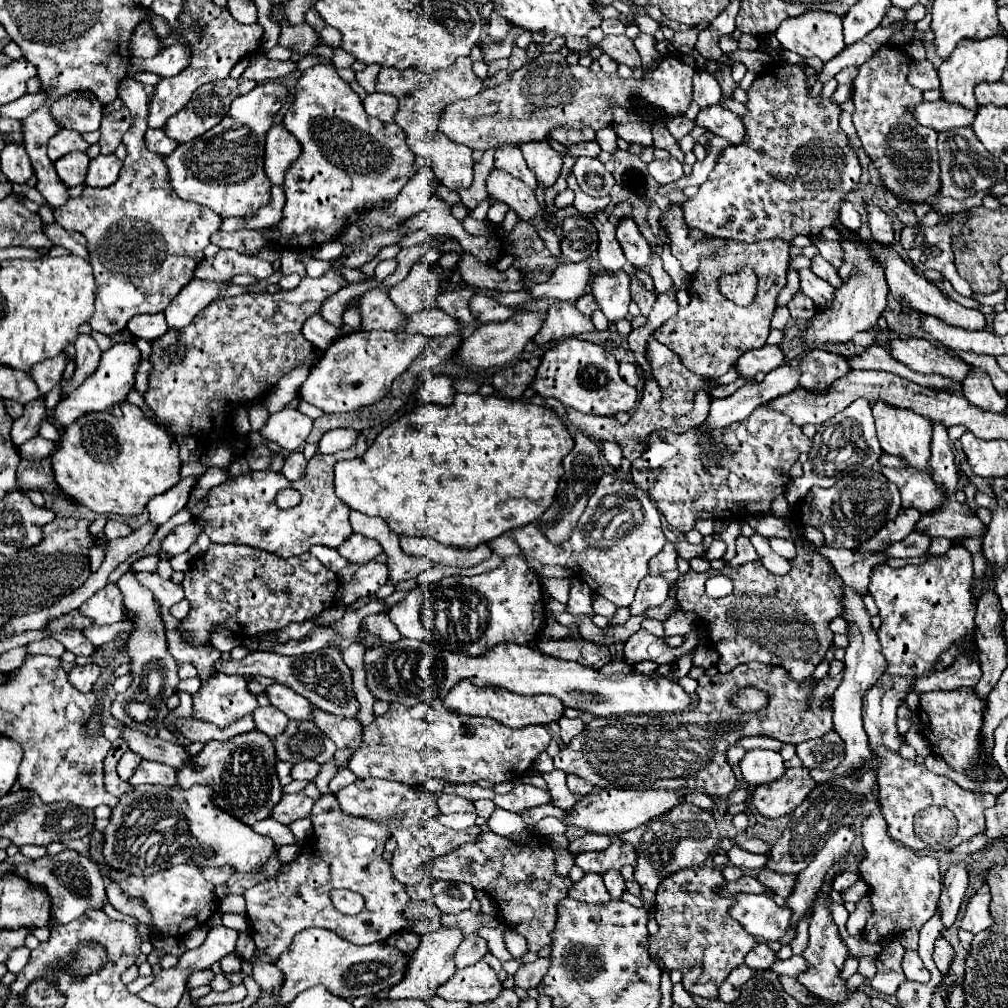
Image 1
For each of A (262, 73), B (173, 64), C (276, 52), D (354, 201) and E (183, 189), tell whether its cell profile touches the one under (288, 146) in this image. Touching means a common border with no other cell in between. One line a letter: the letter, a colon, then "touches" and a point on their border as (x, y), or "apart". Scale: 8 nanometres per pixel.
A: apart
B: apart
C: apart
D: touches (298, 150)
E: touches (263, 155)

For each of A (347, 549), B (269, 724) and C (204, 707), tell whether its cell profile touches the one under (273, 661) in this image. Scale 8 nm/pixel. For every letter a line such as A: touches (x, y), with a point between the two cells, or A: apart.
A: apart
B: apart
C: touches (232, 674)

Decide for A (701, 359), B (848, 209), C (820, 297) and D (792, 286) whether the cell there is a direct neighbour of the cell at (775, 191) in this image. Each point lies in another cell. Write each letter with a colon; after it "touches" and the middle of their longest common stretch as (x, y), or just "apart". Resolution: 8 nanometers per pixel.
A: touches (756, 241)
B: touches (840, 207)
C: apart
D: apart

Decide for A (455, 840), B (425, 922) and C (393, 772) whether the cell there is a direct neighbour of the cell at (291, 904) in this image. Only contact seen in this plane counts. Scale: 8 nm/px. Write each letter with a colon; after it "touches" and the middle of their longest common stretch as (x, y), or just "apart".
A: touches (362, 816)
B: touches (405, 916)
C: apart

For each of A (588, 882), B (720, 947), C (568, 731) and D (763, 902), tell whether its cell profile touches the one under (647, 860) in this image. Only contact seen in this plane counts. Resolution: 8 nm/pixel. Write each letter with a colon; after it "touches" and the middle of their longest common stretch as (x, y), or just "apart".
A: apart
B: touches (669, 875)
C: apart
D: apart

